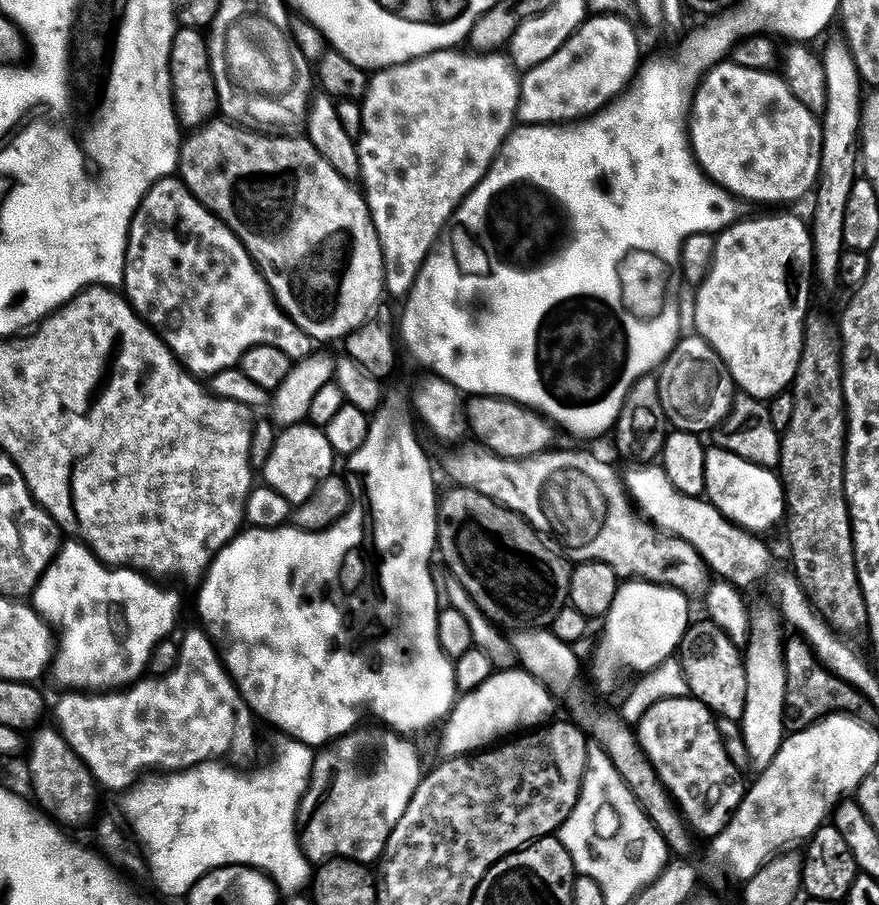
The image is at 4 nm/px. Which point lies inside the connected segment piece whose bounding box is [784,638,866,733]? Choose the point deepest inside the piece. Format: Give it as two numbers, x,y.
813,692

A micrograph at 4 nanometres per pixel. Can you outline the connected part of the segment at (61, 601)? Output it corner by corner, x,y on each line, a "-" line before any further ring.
68,542
60,549
56,561
46,570
34,593
34,607
63,639
50,668
64,690
79,690
100,694
105,690
120,690
131,686
148,672
154,650
169,639
180,616
180,596
168,588
159,588
145,573
131,568
104,564
83,542

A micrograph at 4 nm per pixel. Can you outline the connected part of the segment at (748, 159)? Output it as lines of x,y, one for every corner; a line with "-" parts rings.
731,62
717,64
707,76
701,79
692,101
690,109
690,139
692,142
692,151
696,154
696,160
699,162
704,173
710,177
715,184
721,184
727,192
741,201
761,200
764,204
776,204
779,200
784,200
788,196
788,176
800,176
800,188
804,192
811,193
815,189
820,178
820,155
824,149
824,125
821,117
812,112
798,100
790,90
787,80
783,75
769,70
746,70
746,66
738,66

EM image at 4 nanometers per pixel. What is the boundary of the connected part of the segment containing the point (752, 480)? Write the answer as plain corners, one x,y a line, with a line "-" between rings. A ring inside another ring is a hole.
712,446
706,454
706,486
707,499
728,520
733,520
739,528
753,534
765,534
776,523
786,516
786,493
781,477
773,469
763,468
754,462
746,462
746,458
738,458
738,454
730,454
726,450

